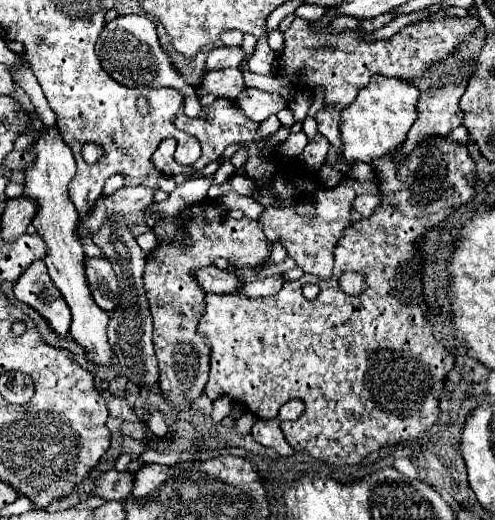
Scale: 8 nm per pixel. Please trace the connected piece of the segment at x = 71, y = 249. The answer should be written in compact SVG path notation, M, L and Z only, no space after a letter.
M45 128L43 134L39 134L29 146L27 152L35 154L35 162L27 166L25 172L25 196L35 200L37 214L33 218L33 226L39 230L39 234L47 242L47 258L43 260L53 284L63 294L65 302L71 308L71 336L87 350L87 356L95 364L109 364L111 362L111 346L107 342L107 320L109 314L101 310L95 300L91 298L91 292L87 288L85 280L85 268L83 268L83 248L79 242L79 236L75 232L75 226L79 222L79 214L67 194L67 184L75 176L75 158L71 154L71 148L65 144L57 128Z

